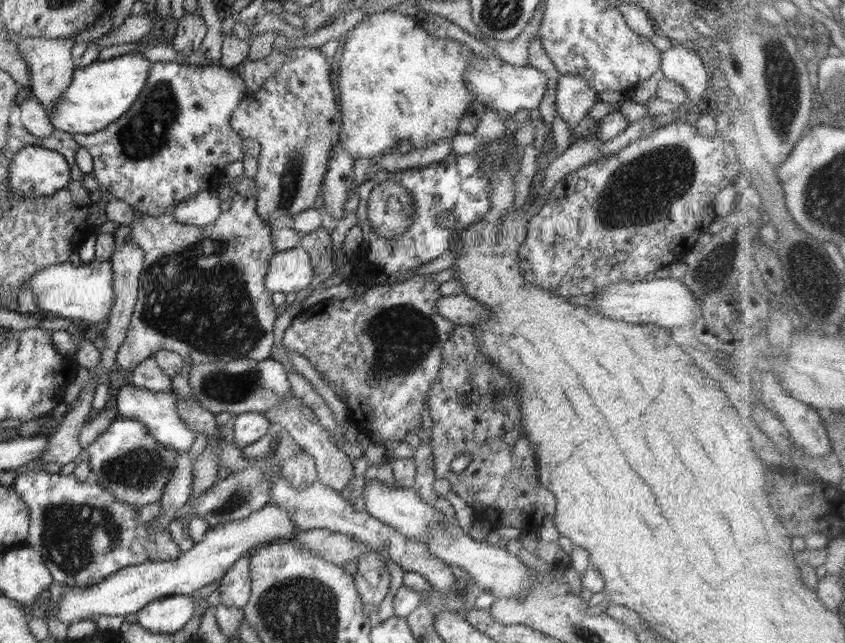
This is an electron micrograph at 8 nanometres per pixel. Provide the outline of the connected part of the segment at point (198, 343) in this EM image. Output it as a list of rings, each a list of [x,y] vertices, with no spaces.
[[[235,194],[232,207],[221,211],[214,223],[207,226],[182,224],[172,215],[152,216],[136,211],[130,228],[131,242],[144,252],[144,266],[130,328],[116,355],[119,370],[133,371],[145,358],[161,350],[177,352],[183,359],[190,358],[192,366],[270,358],[274,346],[272,328],[278,315],[264,277],[275,250],[270,244],[271,226],[257,213],[255,197]]]

